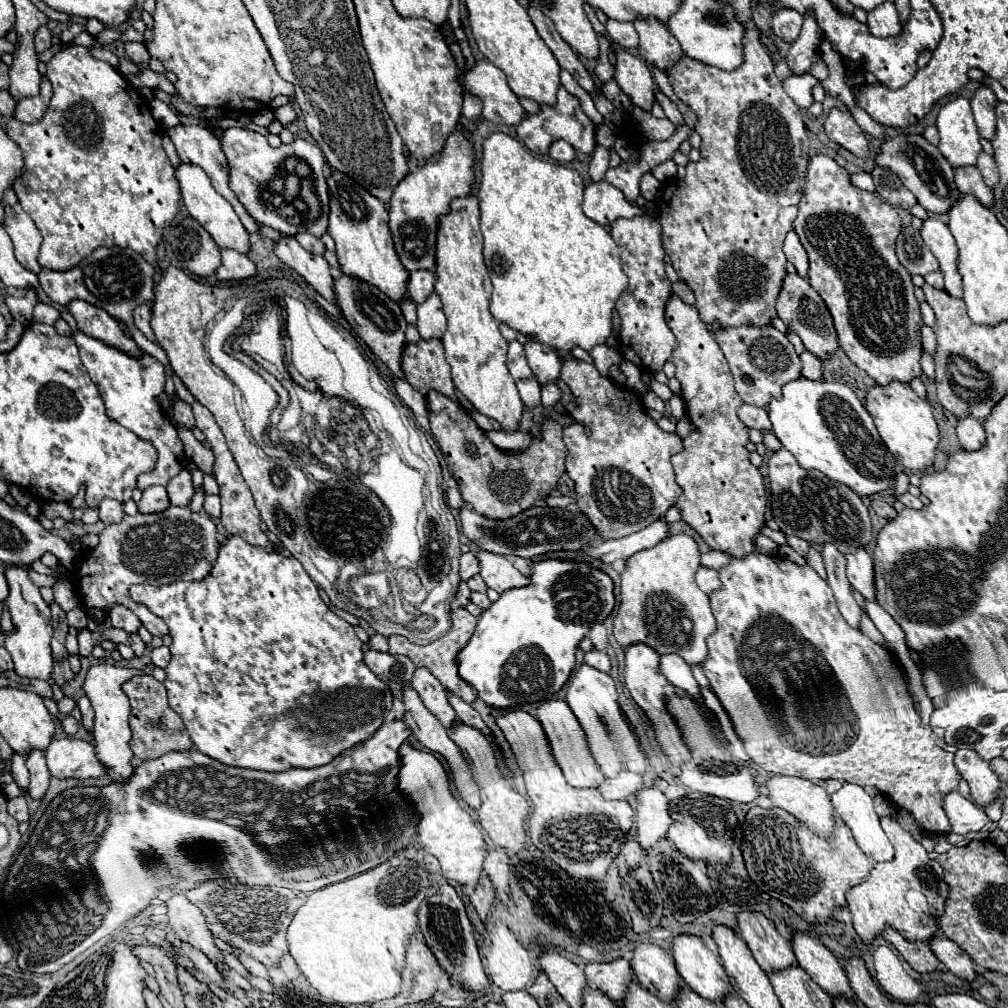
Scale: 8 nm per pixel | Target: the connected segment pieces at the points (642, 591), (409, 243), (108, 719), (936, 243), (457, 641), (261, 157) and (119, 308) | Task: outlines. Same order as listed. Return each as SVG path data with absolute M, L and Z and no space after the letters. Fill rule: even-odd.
M688 534L668 536L660 544L656 544L654 548L638 552L628 558L626 570L622 574L620 610L614 618L614 638L618 640L618 644L622 648L626 648L628 644L644 642L644 644L652 646L656 652L680 654L688 664L702 664L704 662L704 658L708 654L706 638L716 630L716 620L710 610L708 596L696 586L696 580L694 580L696 568L700 566L698 562L700 562L698 544Z
M458 124L456 130L448 136L440 156L410 170L406 178L392 192L392 198L388 202L390 232L392 232L394 250L408 272L434 270L436 220L440 214L446 214L450 210L450 200L470 194L470 186L474 180L472 164L474 164L472 142L468 140L468 134L462 128L462 124Z
M98 664L92 666L86 674L84 680L84 692L92 702L92 708L96 712L94 716L94 748L96 748L96 758L100 760L100 764L106 768L108 774L114 774L116 778L112 778L112 782L116 784L124 784L132 778L134 774L134 752L130 748L130 740L132 740L132 730L130 730L130 702L128 696L122 690L122 684L128 682L132 676L136 676L138 670L134 668L122 668L116 664Z
M930 216L922 222L920 236L940 262L940 270L944 272L946 280L946 292L956 298L962 298L962 278L956 270L956 242L948 226L942 220Z
M462 606L452 608L450 616L452 616L452 628L450 628L450 632L444 634L442 638L438 638L438 640L432 642L432 644L418 646L418 644L412 644L410 640L406 640L404 636L390 636L390 638L388 638L388 642L390 642L390 654L408 656L416 666L428 668L428 670L440 680L440 684L442 684L446 690L454 692L454 694L460 696L464 702L472 704L474 698L476 698L476 692L474 692L474 688L472 688L466 680L460 678L460 674L458 674L458 658L456 658L456 656L458 656L458 654L462 652L462 648L470 642L470 638L472 638L472 634L474 634L474 628L476 628L476 618L474 618L466 608L462 608Z
M240 126L226 128L220 134L220 146L228 160L228 186L238 196L240 204L246 208L246 212L264 226L272 226L274 230L282 234L296 236L300 232L310 232L314 236L322 236L328 228L328 186L322 172L324 166L324 154L316 144L310 144L306 140L296 138L292 144L282 144L280 148L272 148L266 140L266 136L246 130Z
M98 248L88 258L84 258L82 264L78 264L66 272L54 272L54 270L42 268L38 274L38 280L40 280L42 290L48 294L48 298L60 306L68 306L74 298L80 298L80 300L90 302L92 306L104 308L110 316L118 316L120 320L124 320L128 324L128 328L132 330L132 338L140 346L140 350L158 358L166 366L166 394L168 394L170 404L174 404L176 390L174 390L172 370L170 370L164 350L158 344L150 342L144 334L140 334L140 330L136 330L136 326L132 322L132 310L142 302L152 302L152 298L154 298L152 276L154 276L154 266L150 262L146 262L138 252L134 252L130 248Z

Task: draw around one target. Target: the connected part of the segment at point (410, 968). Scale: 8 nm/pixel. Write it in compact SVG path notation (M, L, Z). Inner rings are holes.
M414 934L406 950L406 966L402 970L400 996L406 998L406 1002L428 1000L438 988L440 974L442 968L436 956L432 954L430 946L424 942L420 934Z

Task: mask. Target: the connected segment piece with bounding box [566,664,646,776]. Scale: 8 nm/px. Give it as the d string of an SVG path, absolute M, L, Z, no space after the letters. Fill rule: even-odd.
M582 664L568 682L568 692L566 692L566 702L570 704L572 712L576 714L580 726L584 728L588 736L590 750L602 770L604 776L616 776L620 768L632 770L632 772L644 772L646 766L646 756L638 746L638 740L628 728L628 722L624 720L620 706L618 706L618 694L616 694L616 684L610 678L610 674L604 674L588 664Z

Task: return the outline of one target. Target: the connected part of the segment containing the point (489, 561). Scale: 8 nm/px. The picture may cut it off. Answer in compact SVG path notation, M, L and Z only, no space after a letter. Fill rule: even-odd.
M476 550L474 554L480 562L480 576L484 578L488 588L494 588L496 592L506 592L510 588L520 588L530 582L528 576L522 576L506 556L486 550Z

